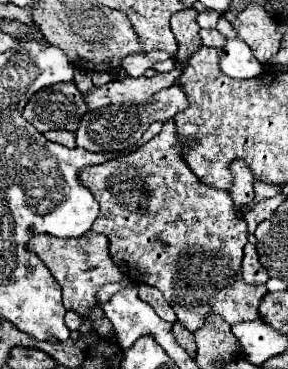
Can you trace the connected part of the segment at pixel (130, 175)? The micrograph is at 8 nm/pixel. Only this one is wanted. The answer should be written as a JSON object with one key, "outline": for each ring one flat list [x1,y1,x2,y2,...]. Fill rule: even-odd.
{"outline":[[173,119,163,123,159,135,141,145,129,155,109,159,101,165,85,167,79,173,79,181,95,195,101,205,101,213,93,223,93,231,109,237,113,263,133,283,157,287,167,303,173,307,177,319,195,333,207,315,217,313,227,323,253,321,259,317,259,301,267,293,265,285,249,285,241,277,243,247,247,245,247,223,237,219,233,201,227,191,213,189,197,179,183,159,183,143]]}

